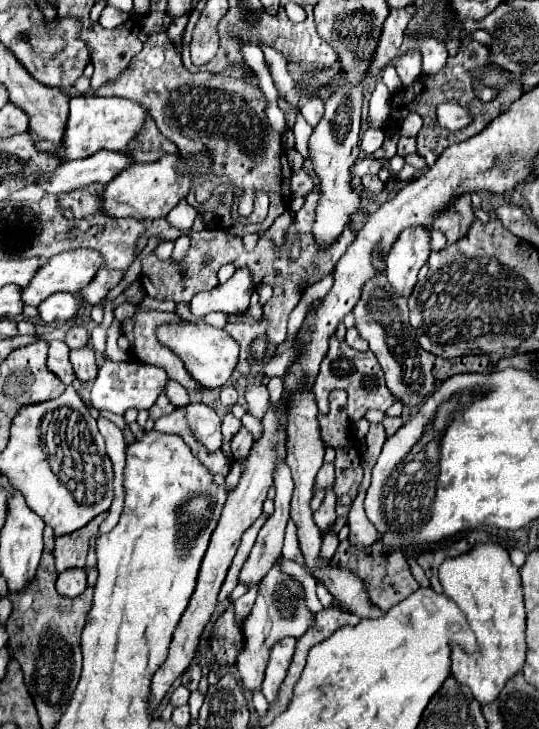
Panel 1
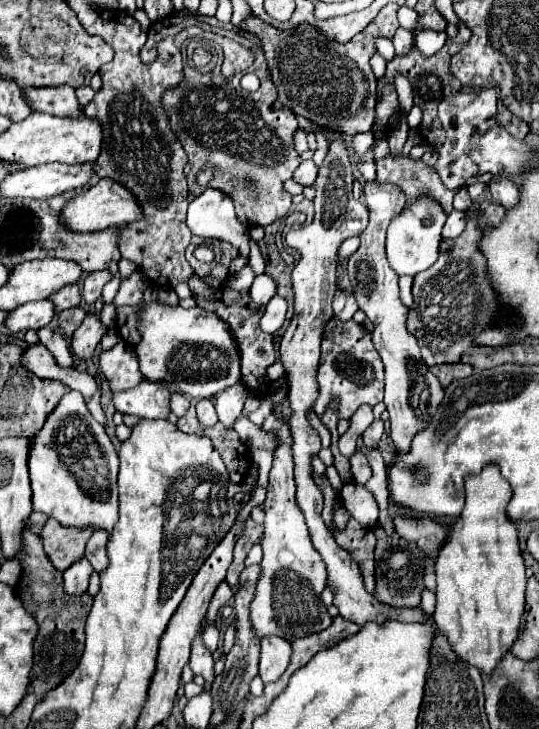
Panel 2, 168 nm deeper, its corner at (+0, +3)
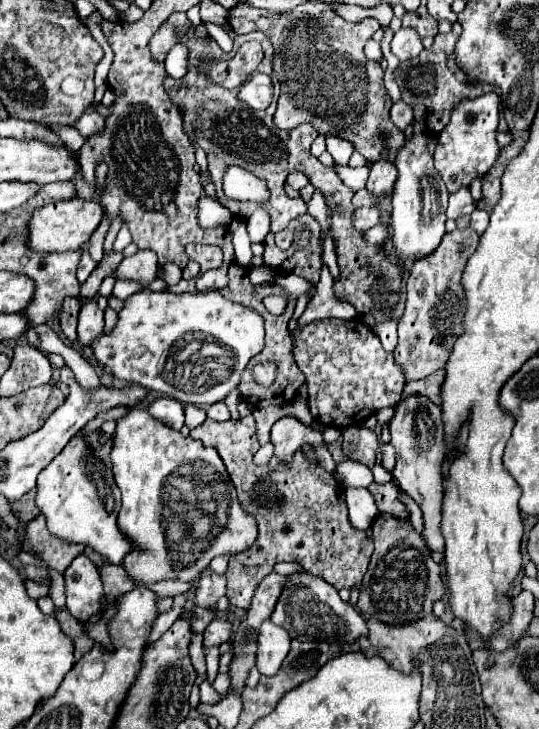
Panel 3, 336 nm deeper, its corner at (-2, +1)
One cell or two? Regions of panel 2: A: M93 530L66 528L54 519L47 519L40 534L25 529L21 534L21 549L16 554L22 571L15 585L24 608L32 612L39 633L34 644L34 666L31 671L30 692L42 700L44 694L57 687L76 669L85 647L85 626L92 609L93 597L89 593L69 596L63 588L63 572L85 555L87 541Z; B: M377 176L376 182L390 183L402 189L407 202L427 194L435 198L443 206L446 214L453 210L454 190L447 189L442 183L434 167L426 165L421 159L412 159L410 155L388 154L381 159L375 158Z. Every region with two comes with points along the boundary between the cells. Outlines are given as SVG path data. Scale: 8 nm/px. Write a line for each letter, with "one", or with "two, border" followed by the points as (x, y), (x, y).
A: two, border (39, 534), (47, 559), (61, 573)
B: one

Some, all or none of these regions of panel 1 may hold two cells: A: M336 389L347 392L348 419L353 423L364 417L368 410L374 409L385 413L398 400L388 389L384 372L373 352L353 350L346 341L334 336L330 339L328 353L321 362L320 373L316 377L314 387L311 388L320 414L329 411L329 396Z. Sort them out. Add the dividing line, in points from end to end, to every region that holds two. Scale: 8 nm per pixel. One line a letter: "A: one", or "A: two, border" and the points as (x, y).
A: one

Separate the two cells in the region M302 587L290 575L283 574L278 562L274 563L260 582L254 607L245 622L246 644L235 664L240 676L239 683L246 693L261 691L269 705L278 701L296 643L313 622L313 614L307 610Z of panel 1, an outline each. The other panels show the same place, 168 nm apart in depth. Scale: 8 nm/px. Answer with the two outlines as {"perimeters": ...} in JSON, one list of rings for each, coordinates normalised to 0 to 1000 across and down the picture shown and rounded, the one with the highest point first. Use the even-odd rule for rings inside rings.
{"perimeters":[[[[516,771],[508,772],[505,781],[486,793],[471,833],[455,853],[456,883],[436,911],[445,927],[443,937],[456,951],[469,952],[473,948],[484,948],[501,893],[508,883],[532,874],[557,877],[573,857],[579,857],[581,842],[570,837],[560,805],[538,789],[525,787]]],[[[532,874],[503,889],[494,926],[484,944],[484,951],[499,967],[516,962],[518,948],[542,908],[551,881],[551,875]]]]}

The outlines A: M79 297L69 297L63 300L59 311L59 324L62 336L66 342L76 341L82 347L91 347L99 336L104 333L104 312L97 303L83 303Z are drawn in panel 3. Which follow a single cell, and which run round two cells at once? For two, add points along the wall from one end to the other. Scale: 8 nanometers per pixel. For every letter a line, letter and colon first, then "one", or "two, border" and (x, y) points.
A: two, border (82, 304), (79, 308), (76, 323), (77, 340)

